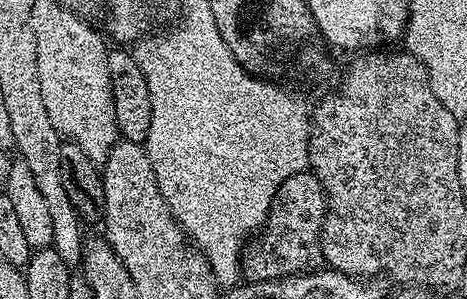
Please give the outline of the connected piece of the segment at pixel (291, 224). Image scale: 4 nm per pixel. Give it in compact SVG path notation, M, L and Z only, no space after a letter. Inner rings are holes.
M310 171L290 175L290 179L286 179L286 183L278 187L270 203L268 219L259 234L260 241L253 240L243 250L240 258L243 280L248 283L279 281L281 277L295 277L297 273L321 268L320 232L327 214L328 196L324 194L318 178Z

